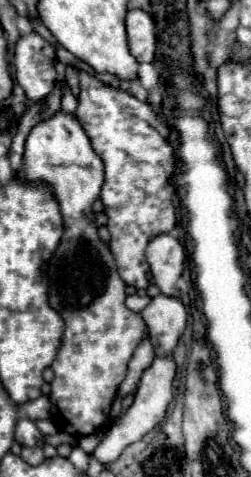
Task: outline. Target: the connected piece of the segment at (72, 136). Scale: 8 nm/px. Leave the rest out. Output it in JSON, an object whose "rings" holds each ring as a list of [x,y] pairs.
{"rings":[[[58,112],[56,116],[36,124],[26,140],[22,174],[26,182],[44,182],[50,188],[52,196],[60,206],[60,214],[64,218],[66,232],[60,238],[60,244],[58,244],[60,248],[56,248],[56,252],[50,256],[44,268],[44,274],[48,280],[48,304],[64,320],[62,342],[60,342],[56,360],[52,362],[54,380],[50,384],[52,386],[50,400],[54,406],[50,412],[50,420],[60,432],[80,438],[82,434],[94,434],[108,420],[118,386],[126,378],[128,360],[132,358],[134,348],[148,336],[148,332],[142,316],[126,308],[124,304],[126,284],[120,280],[110,246],[102,242],[102,238],[98,236],[98,228],[94,226],[96,214],[92,212],[92,204],[98,200],[100,188],[104,184],[104,164],[100,156],[92,152],[90,140],[82,124],[74,116],[68,116],[64,112]]]}

